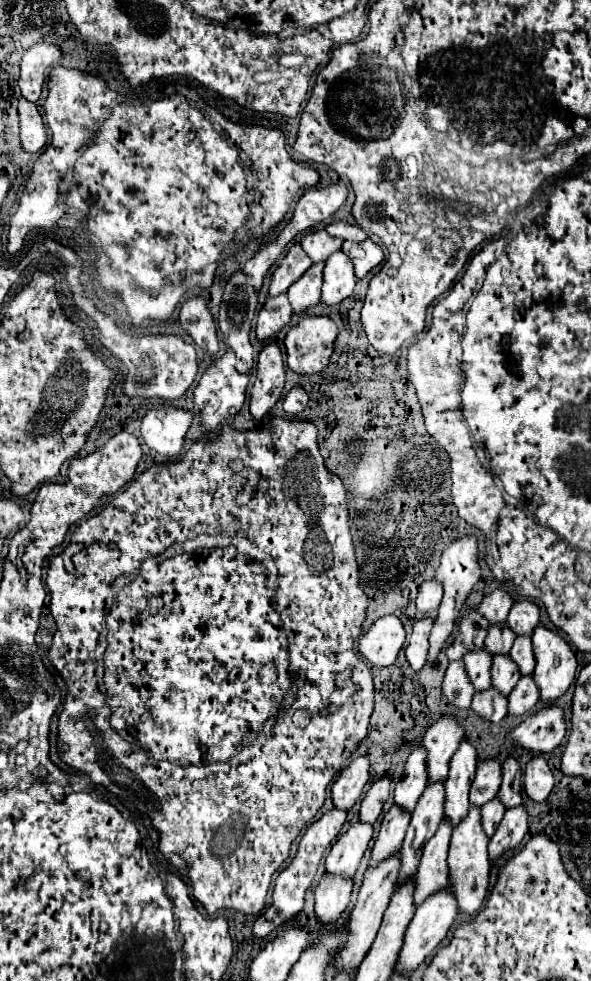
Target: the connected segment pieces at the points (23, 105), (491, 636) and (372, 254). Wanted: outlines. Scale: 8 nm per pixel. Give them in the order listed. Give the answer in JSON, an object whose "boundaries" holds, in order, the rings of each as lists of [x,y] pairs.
{"boundaries":[[[[20,99],[18,103],[20,117],[20,141],[26,153],[38,153],[46,143],[46,131],[42,125],[42,117],[34,103]]],[[[494,625],[488,629],[488,635],[486,635],[486,641],[484,641],[484,649],[490,653],[490,655],[506,655],[514,643],[516,635],[512,631],[508,631],[508,625]]],[[[370,239],[362,241],[362,243],[352,243],[352,241],[346,241],[342,251],[352,259],[354,263],[354,273],[356,273],[356,279],[364,279],[374,267],[378,267],[384,259],[384,253],[382,249],[372,243]]]]}

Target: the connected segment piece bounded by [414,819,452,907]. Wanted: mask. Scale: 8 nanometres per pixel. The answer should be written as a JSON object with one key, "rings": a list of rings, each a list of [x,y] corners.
{"rings":[[[444,819],[440,823],[440,829],[436,831],[436,835],[424,845],[420,867],[414,877],[414,883],[416,883],[414,907],[424,903],[424,899],[428,899],[428,895],[436,895],[436,891],[444,891],[444,887],[448,885],[446,857],[448,857],[450,835],[452,835],[452,827]]]}

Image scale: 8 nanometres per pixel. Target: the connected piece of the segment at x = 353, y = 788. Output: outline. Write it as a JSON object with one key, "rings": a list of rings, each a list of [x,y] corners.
{"rings":[[[356,757],[350,767],[346,767],[336,783],[332,785],[332,801],[334,807],[340,807],[340,811],[350,811],[362,797],[364,785],[368,783],[368,757]]]}

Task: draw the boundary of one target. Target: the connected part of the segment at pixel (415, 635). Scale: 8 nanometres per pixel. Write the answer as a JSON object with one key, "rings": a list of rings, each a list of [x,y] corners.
{"rings":[[[420,617],[412,627],[412,633],[408,637],[408,647],[406,647],[406,659],[412,671],[420,671],[426,663],[430,629],[432,629],[432,617]]]}

